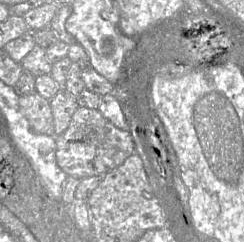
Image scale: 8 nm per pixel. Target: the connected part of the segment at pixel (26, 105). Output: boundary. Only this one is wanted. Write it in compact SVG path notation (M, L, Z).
M37 93L20 96L19 107L34 132L54 136L54 122L49 100Z

